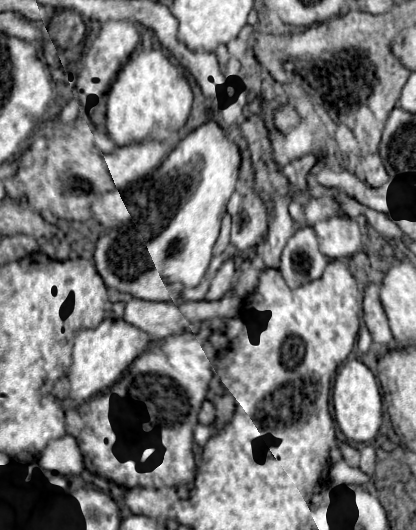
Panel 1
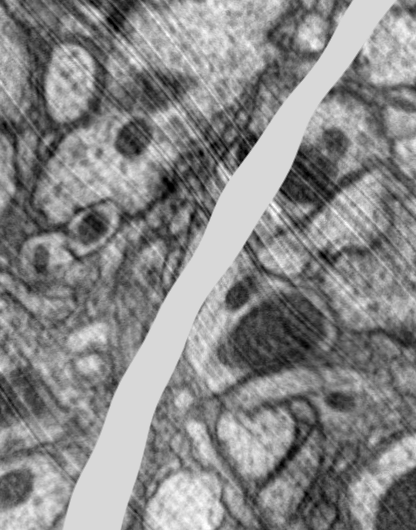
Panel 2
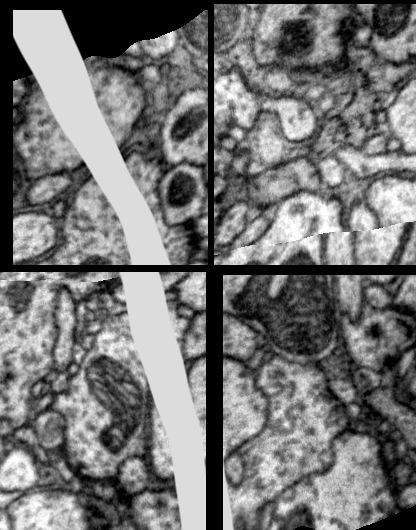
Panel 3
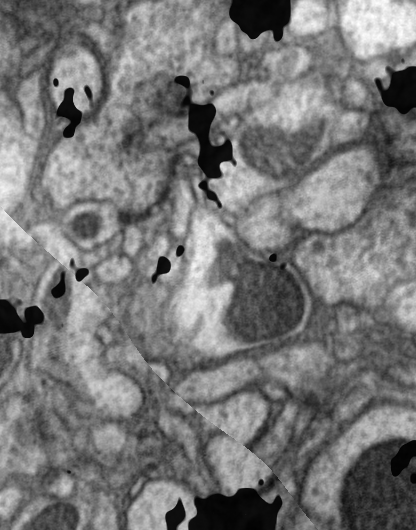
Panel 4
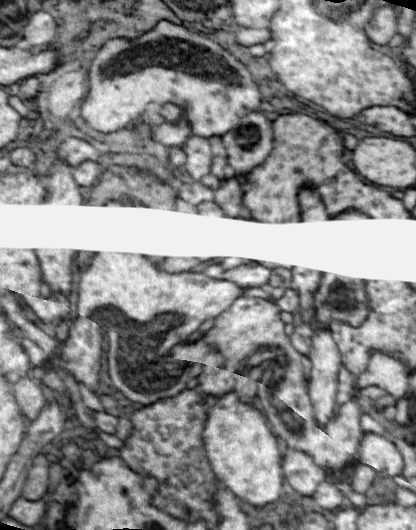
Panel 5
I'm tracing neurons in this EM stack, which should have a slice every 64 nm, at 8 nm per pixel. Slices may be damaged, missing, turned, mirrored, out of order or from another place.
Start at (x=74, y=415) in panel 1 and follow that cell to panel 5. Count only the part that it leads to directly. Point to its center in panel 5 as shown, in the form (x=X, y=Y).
(x=301, y=473)

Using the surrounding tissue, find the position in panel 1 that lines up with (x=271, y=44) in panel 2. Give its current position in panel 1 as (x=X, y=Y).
(x=190, y=520)

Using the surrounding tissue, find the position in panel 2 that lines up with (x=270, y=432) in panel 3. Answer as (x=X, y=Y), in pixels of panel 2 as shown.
(x=396, y=239)

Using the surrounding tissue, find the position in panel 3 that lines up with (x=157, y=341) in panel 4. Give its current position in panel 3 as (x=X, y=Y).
(x=306, y=189)

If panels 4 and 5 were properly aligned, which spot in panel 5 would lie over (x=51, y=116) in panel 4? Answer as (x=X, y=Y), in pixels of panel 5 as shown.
(x=362, y=131)

